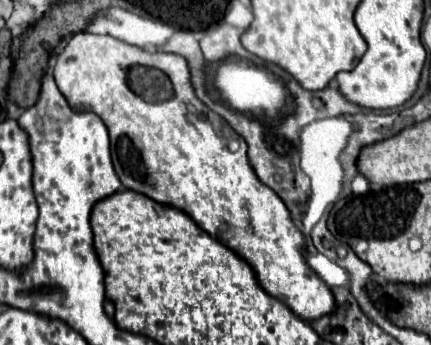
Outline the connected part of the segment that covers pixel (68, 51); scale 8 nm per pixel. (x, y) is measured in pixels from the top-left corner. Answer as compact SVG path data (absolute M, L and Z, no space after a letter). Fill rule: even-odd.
M78 32L68 40L68 44L58 54L54 66L54 78L60 92L66 96L68 104L76 112L94 112L108 126L114 170L126 190L134 190L158 204L174 206L176 210L188 214L212 238L238 252L254 268L262 288L270 296L286 302L286 306L302 320L312 322L338 310L332 290L328 288L328 284L324 284L324 280L320 280L320 276L316 276L316 272L306 262L306 238L296 220L292 218L292 214L288 212L288 206L280 200L280 196L276 196L276 192L272 192L266 184L262 184L254 174L252 164L248 160L248 144L244 144L244 138L238 136L230 128L230 124L218 114L214 124L214 112L196 96L190 80L190 66L182 56L166 52L150 54L138 46L130 46L112 36ZM134 66L154 66L162 70L172 80L174 98L158 104L148 104L146 100L142 100L128 86L128 72ZM232 138L240 142L238 152L228 150L228 140Z

